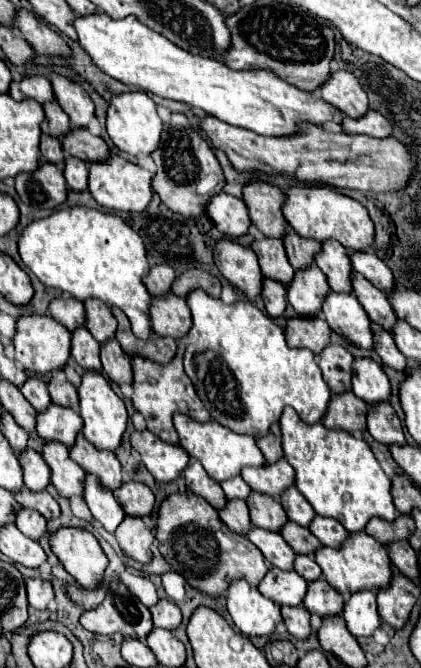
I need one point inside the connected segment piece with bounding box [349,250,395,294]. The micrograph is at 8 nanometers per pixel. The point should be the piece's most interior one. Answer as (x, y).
(373, 268)

